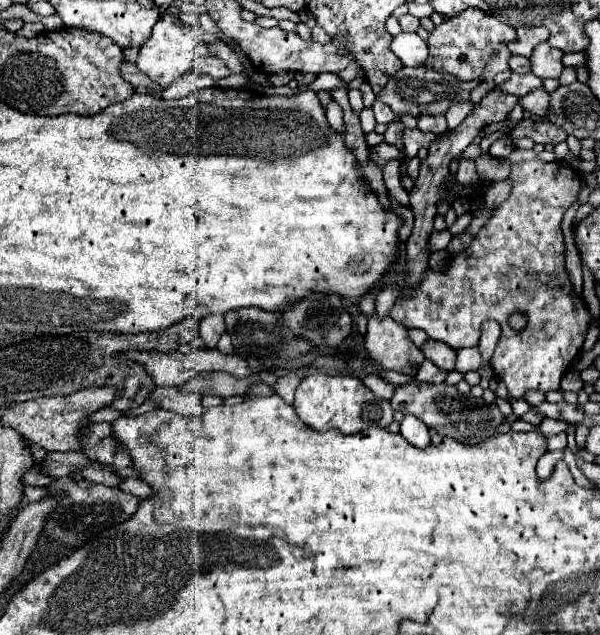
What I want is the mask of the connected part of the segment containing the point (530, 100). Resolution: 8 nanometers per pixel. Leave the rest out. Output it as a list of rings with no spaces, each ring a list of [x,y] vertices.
[[[535,89],[529,91],[525,97],[521,97],[523,109],[531,111],[533,115],[545,115],[549,111],[549,101],[551,101],[551,93],[545,89]]]

